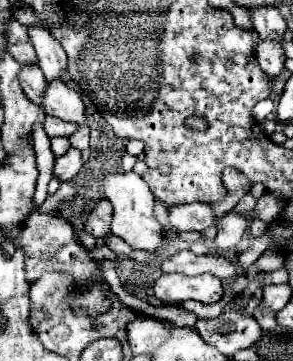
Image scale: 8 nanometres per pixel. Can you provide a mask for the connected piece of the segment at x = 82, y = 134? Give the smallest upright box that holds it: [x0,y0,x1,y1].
[70,126,90,162]

